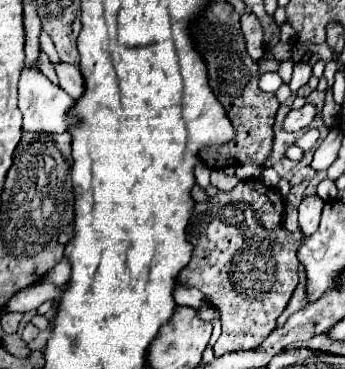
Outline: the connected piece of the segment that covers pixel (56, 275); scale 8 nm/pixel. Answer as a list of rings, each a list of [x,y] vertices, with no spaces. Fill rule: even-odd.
[[[64,257],[52,271],[50,271],[50,281],[54,285],[64,285],[70,279],[70,261]]]

